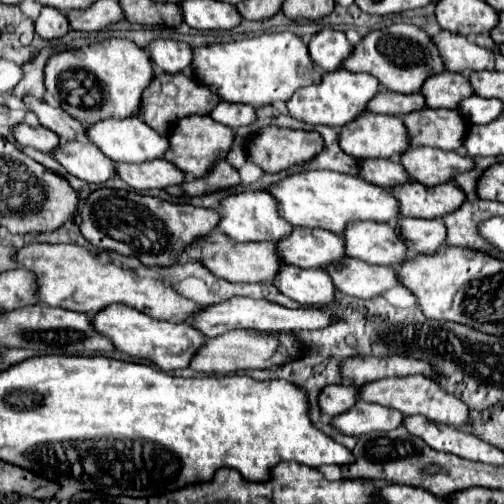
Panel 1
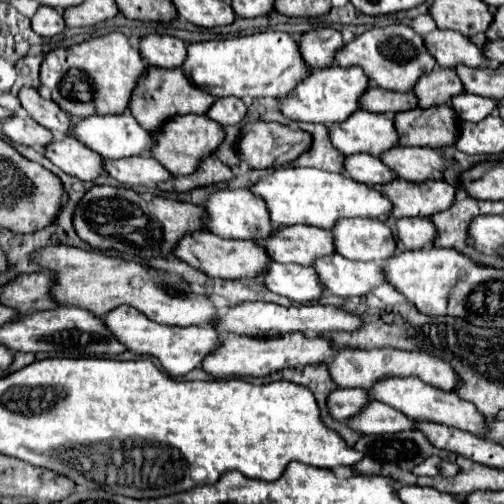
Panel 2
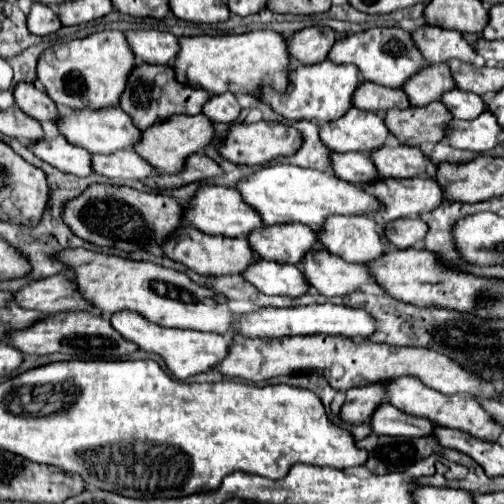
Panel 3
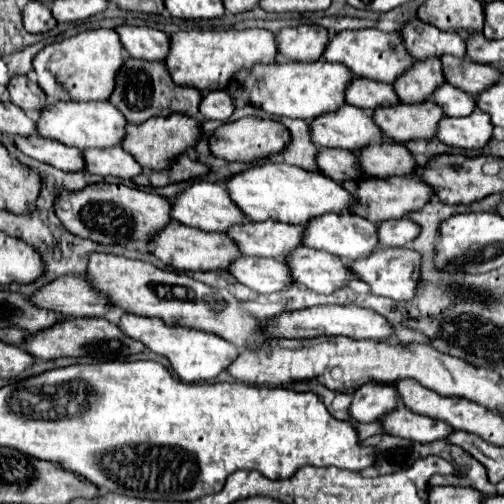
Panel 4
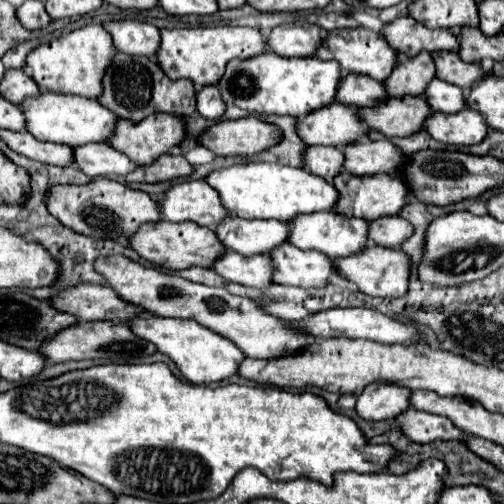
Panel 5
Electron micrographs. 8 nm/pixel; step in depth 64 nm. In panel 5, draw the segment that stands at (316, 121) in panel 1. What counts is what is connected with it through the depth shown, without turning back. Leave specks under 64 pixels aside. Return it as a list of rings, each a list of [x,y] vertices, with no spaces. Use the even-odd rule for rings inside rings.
[[[266,52],[254,56],[252,60],[232,60],[222,76],[218,88],[226,104],[236,104],[254,114],[284,114],[294,118],[304,118],[308,112],[316,112],[316,108],[326,108],[336,100],[336,88],[342,80],[342,68],[334,60],[324,62],[320,58],[282,58],[274,52]]]

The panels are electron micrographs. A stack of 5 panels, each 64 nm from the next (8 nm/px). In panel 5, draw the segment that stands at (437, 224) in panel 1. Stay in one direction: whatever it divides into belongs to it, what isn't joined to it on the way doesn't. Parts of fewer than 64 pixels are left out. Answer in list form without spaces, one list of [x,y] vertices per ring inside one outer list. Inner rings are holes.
[[[384,216],[370,224],[370,240],[378,246],[400,248],[408,236],[412,236],[412,224],[400,216]]]

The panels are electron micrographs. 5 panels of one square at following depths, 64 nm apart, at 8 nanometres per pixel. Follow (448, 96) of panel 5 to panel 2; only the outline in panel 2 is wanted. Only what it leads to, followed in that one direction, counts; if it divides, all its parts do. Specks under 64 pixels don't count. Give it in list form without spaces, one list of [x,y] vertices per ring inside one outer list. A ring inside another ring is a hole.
[[[464,92],[464,96],[452,98],[452,108],[456,110],[460,120],[480,122],[480,120],[488,118],[496,110],[496,100]]]

